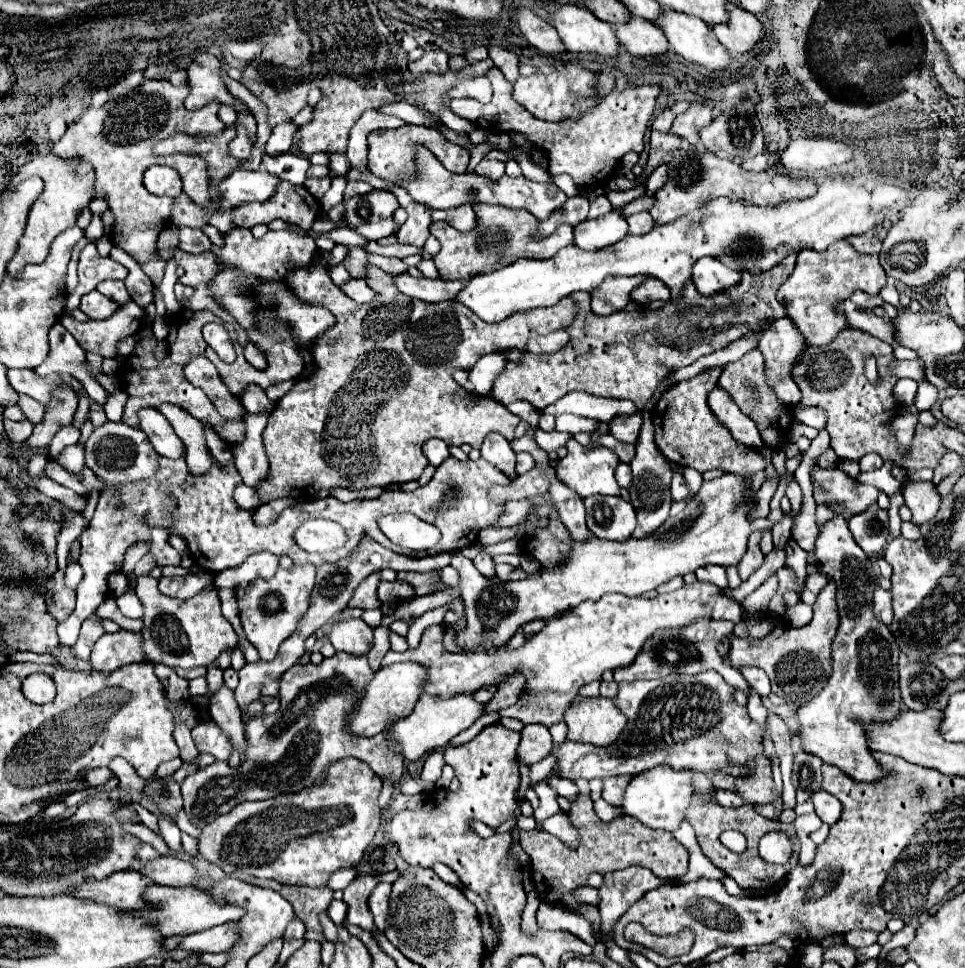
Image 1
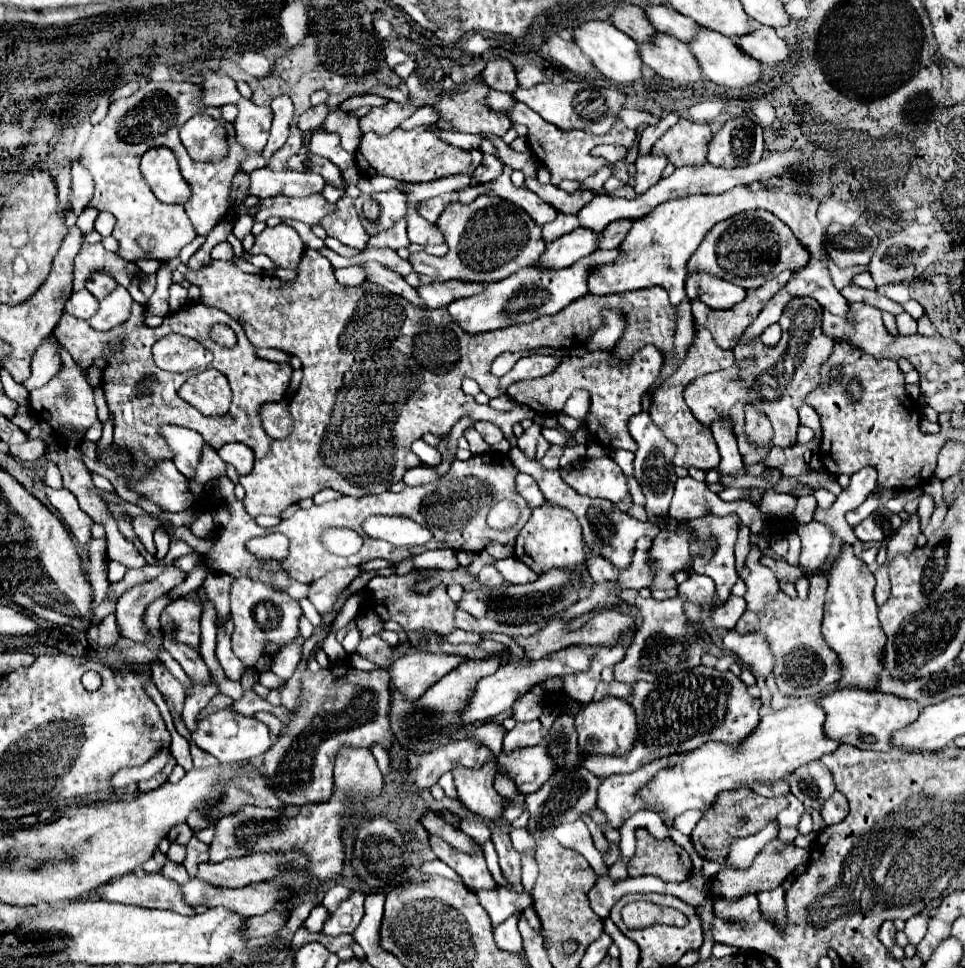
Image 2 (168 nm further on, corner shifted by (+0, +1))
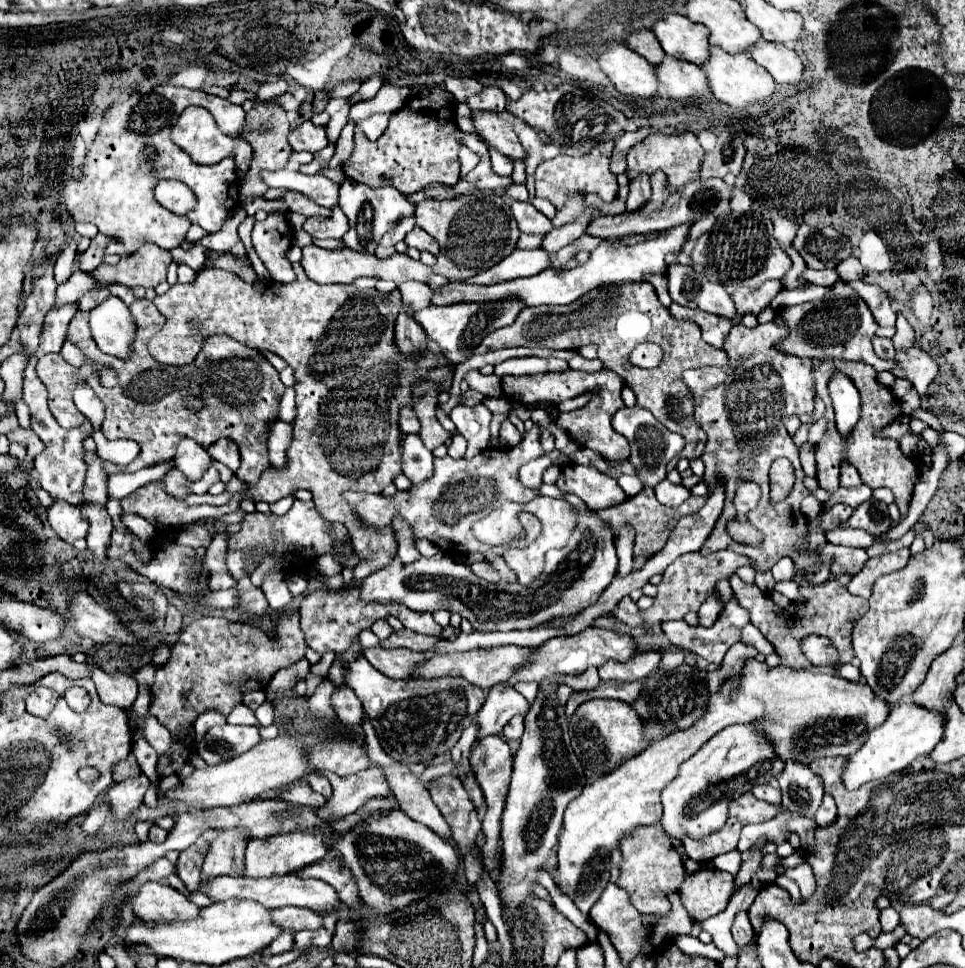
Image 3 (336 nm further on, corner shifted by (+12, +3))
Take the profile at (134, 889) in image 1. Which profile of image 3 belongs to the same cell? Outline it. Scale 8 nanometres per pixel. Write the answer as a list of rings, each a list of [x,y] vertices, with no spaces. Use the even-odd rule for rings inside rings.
[[[146,882],[130,900],[134,914],[146,922],[188,920],[200,914],[200,906],[192,904],[184,894],[160,882]]]

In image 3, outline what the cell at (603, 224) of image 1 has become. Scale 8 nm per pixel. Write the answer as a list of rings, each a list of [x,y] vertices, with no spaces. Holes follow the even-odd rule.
[[[542,248],[514,250],[504,260],[500,260],[496,266],[488,268],[484,272],[478,272],[476,276],[466,278],[464,282],[488,286],[488,284],[498,284],[502,280],[506,282],[506,280],[516,280],[516,278],[524,278],[524,276],[534,276],[534,274],[546,270],[548,266],[550,266],[550,254]]]

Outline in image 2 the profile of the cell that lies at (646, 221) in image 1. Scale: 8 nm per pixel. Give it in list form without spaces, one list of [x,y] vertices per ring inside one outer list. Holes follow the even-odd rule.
[[[614,220],[604,230],[604,238],[600,242],[600,248],[618,248],[618,244],[624,242],[630,228],[632,228],[632,220]]]

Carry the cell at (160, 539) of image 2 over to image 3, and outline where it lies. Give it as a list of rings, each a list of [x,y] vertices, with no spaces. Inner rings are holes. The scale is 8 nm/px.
[[[122,512],[122,524],[126,526],[126,528],[130,528],[138,538],[142,538],[144,542],[148,542],[148,540],[152,540],[154,538],[154,534],[156,534],[156,528],[148,522],[148,520],[144,520],[144,518],[140,518],[140,516],[136,516],[136,514],[126,514],[126,512]]]

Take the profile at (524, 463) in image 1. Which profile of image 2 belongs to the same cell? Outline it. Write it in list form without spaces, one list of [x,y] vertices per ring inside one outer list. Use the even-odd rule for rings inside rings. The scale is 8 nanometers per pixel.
[[[532,424],[528,430],[524,430],[524,434],[518,438],[518,448],[524,452],[526,458],[536,458],[536,436],[540,436],[542,426],[540,424]]]

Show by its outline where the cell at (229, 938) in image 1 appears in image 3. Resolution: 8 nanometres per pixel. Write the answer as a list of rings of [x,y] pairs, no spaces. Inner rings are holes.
[[[284,906],[272,910],[274,922],[284,928],[284,930],[318,930],[322,928],[322,916],[320,912],[308,910],[308,908],[298,908],[298,906]]]

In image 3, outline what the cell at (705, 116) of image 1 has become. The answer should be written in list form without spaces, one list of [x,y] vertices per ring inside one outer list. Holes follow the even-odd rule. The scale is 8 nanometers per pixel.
[[[652,132],[646,140],[632,146],[630,152],[626,154],[626,164],[628,164],[626,176],[628,176],[628,180],[632,180],[640,174],[652,176],[656,170],[662,170],[666,174],[666,186],[670,190],[680,190],[686,182],[700,178],[702,160],[704,160],[704,150],[692,132],[678,132],[672,136]]]

